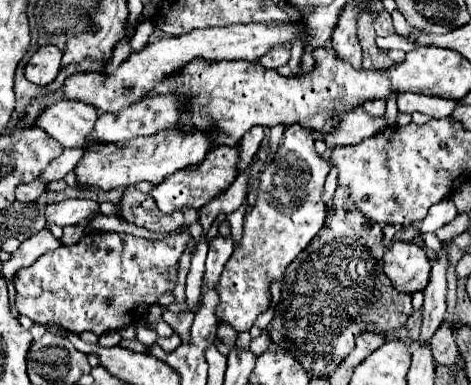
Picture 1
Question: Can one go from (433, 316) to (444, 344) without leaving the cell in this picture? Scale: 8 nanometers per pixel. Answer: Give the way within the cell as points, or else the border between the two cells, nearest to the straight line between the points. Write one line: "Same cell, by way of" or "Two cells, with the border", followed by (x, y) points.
Two cells, with the border (430, 345), (434, 333), (442, 326), (442, 323), (444, 323), (445, 320), (449, 319)

